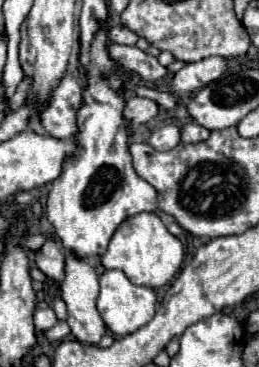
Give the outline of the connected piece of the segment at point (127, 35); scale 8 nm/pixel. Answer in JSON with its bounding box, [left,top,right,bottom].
[109,26,139,46]

